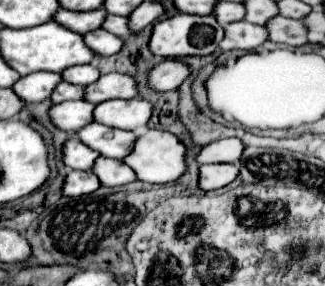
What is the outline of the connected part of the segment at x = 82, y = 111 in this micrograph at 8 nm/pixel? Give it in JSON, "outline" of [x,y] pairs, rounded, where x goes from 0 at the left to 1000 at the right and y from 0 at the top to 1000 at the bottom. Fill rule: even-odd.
{"outline":[[[234,350],[234,357],[191,357],[160,371],[154,385],[154,413],[166,420],[166,434],[203,462],[234,462],[258,441],[271,441],[277,427],[289,427],[283,413],[283,385],[295,378],[295,364],[271,357],[271,350]]]}

